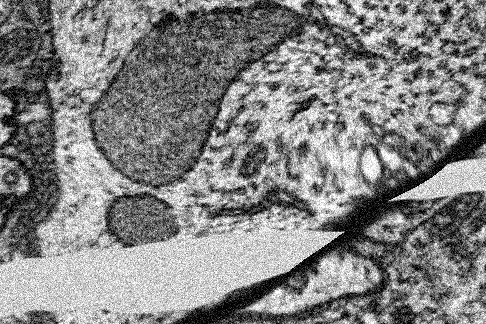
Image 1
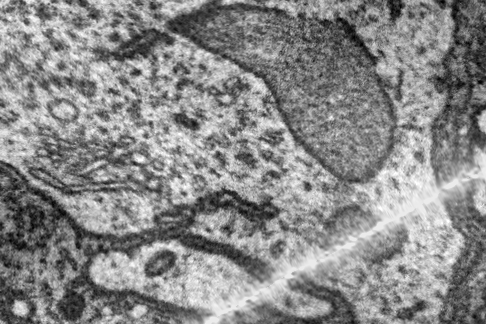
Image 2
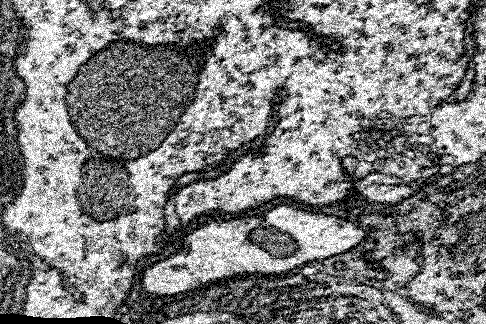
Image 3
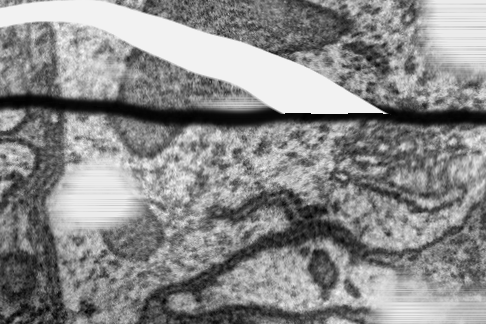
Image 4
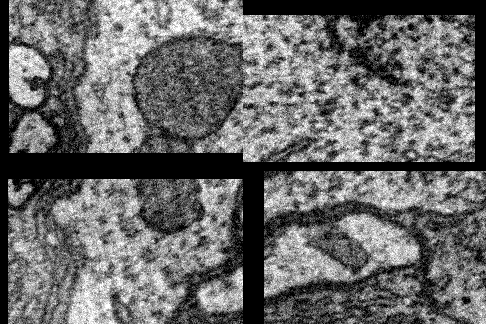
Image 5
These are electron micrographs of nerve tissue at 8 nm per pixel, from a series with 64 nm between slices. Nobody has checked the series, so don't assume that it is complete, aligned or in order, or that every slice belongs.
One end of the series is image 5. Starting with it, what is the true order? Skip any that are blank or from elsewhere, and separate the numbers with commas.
5, 3, 1, 2, 4

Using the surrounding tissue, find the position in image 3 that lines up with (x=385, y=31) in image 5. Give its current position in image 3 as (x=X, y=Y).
(x=328, y=3)

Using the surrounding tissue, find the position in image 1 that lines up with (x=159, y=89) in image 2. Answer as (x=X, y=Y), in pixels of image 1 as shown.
(x=341, y=77)

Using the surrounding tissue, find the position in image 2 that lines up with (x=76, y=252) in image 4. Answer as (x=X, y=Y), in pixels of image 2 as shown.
(x=425, y=269)

